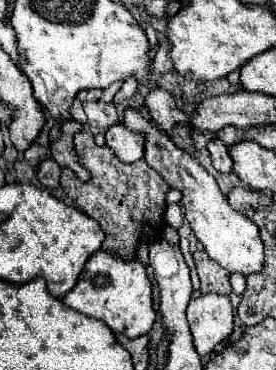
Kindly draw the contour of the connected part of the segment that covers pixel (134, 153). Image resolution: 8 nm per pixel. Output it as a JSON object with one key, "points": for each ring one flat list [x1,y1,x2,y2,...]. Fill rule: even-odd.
{"points":[[115,124,105,134,107,146,115,152,115,156,127,164,136,162,144,156,143,132,133,132,123,124]]}

